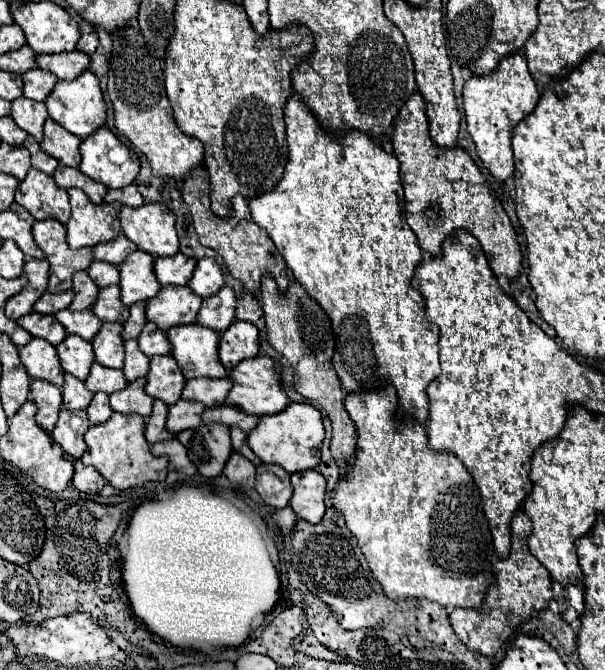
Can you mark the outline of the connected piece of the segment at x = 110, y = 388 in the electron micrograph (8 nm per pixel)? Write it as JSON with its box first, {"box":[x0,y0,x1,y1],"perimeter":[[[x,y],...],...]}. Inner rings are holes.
{"box":[84,363,128,393],"perimeter":[[[94,363],[92,369],[90,369],[90,375],[88,379],[84,381],[86,387],[96,393],[96,391],[104,391],[104,393],[114,393],[114,391],[120,391],[128,385],[124,373],[120,369],[108,369],[104,365],[98,365]]]}

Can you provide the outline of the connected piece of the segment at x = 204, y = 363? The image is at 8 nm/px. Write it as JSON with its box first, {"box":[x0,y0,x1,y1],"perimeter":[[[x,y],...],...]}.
{"box":[168,323,228,379],"perimeter":[[[198,323],[176,325],[168,331],[172,343],[172,355],[178,361],[186,379],[194,377],[226,377],[228,371],[218,361],[218,337],[220,333]]]}

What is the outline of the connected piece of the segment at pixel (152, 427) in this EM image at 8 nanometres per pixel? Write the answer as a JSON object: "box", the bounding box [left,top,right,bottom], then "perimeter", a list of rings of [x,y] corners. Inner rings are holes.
{"box":[146,401,174,443],"perimeter":[[[154,401],[154,409],[152,415],[146,421],[146,439],[148,443],[156,443],[156,441],[166,441],[170,437],[174,437],[168,429],[166,429],[166,417],[168,417],[168,405],[164,401]]]}

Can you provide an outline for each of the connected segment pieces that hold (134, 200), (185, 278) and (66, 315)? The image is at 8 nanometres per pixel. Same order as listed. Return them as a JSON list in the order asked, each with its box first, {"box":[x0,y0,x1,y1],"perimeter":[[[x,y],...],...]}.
[{"box":[104,183,144,207],"perimeter":[[[132,183],[132,185],[126,185],[126,187],[120,187],[120,189],[110,189],[104,197],[106,203],[122,203],[122,205],[128,205],[128,207],[140,207],[144,203],[138,187]]]},{"box":[154,251,196,285],"perimeter":[[[180,251],[174,257],[160,257],[154,263],[160,285],[186,285],[194,273],[194,267],[196,261]]]},{"box":[54,309,102,341],"perimeter":[[[62,309],[54,315],[68,333],[72,335],[80,335],[86,341],[92,341],[92,337],[100,331],[102,321],[92,313],[92,309],[88,311],[72,311],[72,309]]]}]

